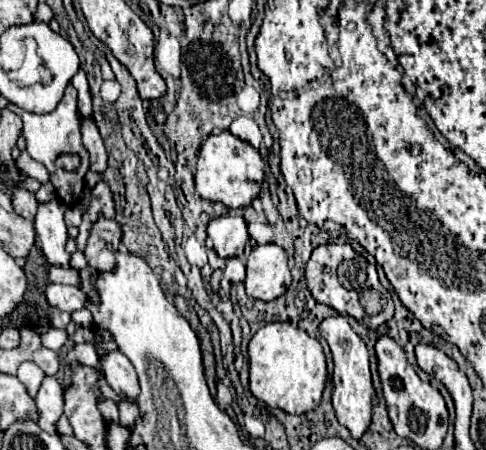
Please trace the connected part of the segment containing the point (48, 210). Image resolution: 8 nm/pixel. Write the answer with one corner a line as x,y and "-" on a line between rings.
52,200
48,204
38,206
36,214
36,234
38,234
38,244
46,256
46,260
52,266
60,268
72,268
70,266
70,254
66,252
66,226
64,226
64,204
60,200

